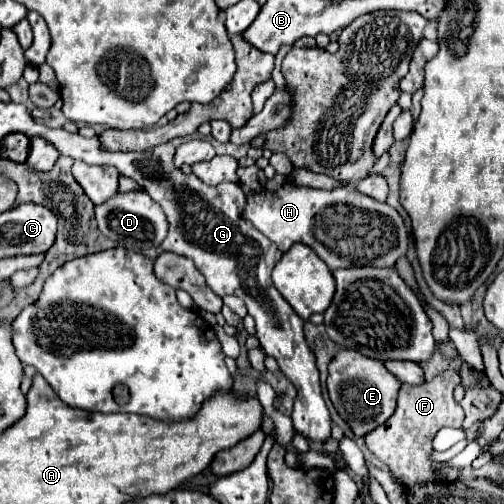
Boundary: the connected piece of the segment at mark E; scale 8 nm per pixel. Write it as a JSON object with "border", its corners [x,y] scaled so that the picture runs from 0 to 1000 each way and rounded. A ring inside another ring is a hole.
{"border":[[[700,692],[669,696],[653,720],[649,772],[657,800],[669,812],[673,827],[696,847],[708,867],[724,867],[732,855],[760,843],[780,823],[792,768],[796,756],[764,732],[760,716],[724,708]]]}

